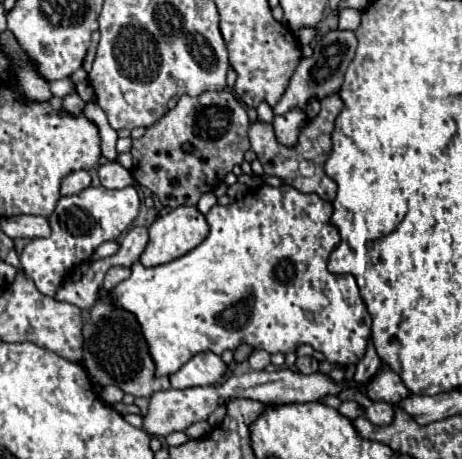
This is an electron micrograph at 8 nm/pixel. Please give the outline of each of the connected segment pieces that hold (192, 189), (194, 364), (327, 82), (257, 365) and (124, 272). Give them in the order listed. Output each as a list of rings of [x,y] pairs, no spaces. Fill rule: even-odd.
[[[207,91],[199,97],[183,95],[161,123],[149,127],[141,139],[133,141],[131,173],[165,209],[185,203],[195,205],[203,193],[215,191],[225,175],[243,163],[243,155],[249,149],[249,125],[245,105],[231,91]],[[185,145],[193,145],[193,149],[185,151]]]
[[[203,351],[191,357],[177,373],[169,377],[169,381],[171,381],[171,387],[175,389],[205,387],[205,385],[215,385],[217,381],[221,381],[225,371],[227,371],[227,365],[219,355],[211,351]]]
[[[329,31],[327,35],[319,37],[313,43],[313,55],[311,57],[303,57],[301,63],[297,65],[287,91],[283,93],[283,97],[279,99],[279,103],[273,107],[275,115],[283,115],[291,109],[301,109],[305,111],[307,105],[315,99],[315,101],[323,101],[325,97],[335,95],[341,89],[343,83],[343,73],[347,71],[347,65],[351,63],[353,55],[355,55],[355,47],[357,47],[357,39],[353,31]]]
[[[255,349],[255,351],[251,353],[251,357],[249,357],[249,365],[251,365],[251,369],[255,369],[255,371],[265,369],[269,363],[271,363],[271,355],[269,355],[267,351]]]
[[[112,267],[107,271],[107,275],[105,275],[105,283],[103,283],[103,289],[105,291],[109,291],[109,287],[115,287],[119,281],[123,281],[123,279],[127,279],[130,277],[131,269],[127,267]]]

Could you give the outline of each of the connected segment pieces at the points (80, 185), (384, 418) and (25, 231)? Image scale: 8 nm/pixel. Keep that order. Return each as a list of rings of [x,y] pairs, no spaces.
[[[73,171],[61,181],[61,195],[75,195],[91,185],[91,175],[87,171]]]
[[[375,401],[369,409],[367,409],[367,419],[373,423],[373,425],[379,425],[379,427],[385,427],[393,421],[393,405],[385,403],[385,401]]]
[[[17,215],[11,219],[1,219],[1,229],[11,239],[15,239],[15,237],[33,239],[33,237],[49,237],[51,235],[49,221],[41,215]]]

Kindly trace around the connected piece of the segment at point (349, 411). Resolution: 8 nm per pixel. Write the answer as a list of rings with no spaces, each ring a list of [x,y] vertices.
[[[345,401],[345,403],[339,407],[339,411],[341,411],[345,417],[349,417],[349,419],[357,419],[357,417],[361,417],[361,415],[365,413],[365,409],[363,409],[357,401]]]

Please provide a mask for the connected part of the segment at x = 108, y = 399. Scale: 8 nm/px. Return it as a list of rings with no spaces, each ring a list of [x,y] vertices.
[[[107,385],[107,387],[103,389],[103,393],[101,393],[101,399],[103,399],[105,403],[113,405],[113,403],[117,403],[117,401],[123,399],[123,391],[121,391],[117,385]]]

